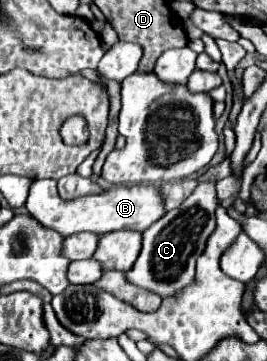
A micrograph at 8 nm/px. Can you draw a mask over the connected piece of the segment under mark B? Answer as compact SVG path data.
M35 180L29 190L29 198L25 208L33 218L37 218L45 228L59 232L63 238L77 232L95 232L107 234L113 230L147 230L153 222L157 222L163 210L163 196L157 186L113 186L103 190L101 194L89 194L75 200L63 200L57 194L55 180Z

